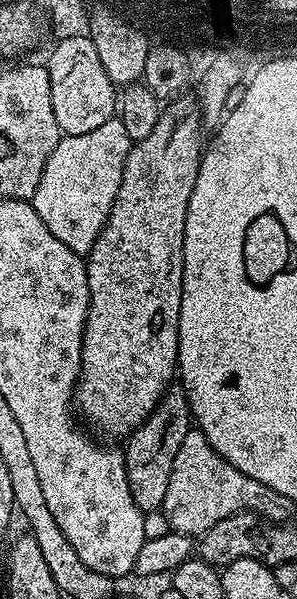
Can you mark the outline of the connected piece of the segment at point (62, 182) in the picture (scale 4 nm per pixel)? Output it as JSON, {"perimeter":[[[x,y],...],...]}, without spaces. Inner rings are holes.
{"perimeter":[[[114,117],[107,124],[99,124],[92,132],[83,132],[83,136],[66,134],[59,140],[55,152],[47,160],[43,168],[43,176],[39,180],[39,188],[35,188],[35,196],[31,199],[35,212],[39,212],[43,224],[51,228],[55,240],[63,240],[71,252],[85,256],[95,244],[99,232],[109,219],[111,208],[115,204],[115,196],[119,192],[119,184],[123,180],[123,168],[129,155],[130,140],[127,128],[123,128],[121,119]]]}

